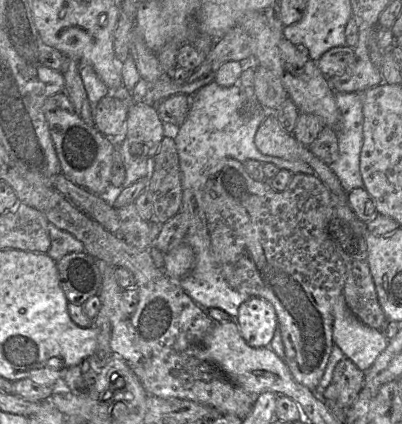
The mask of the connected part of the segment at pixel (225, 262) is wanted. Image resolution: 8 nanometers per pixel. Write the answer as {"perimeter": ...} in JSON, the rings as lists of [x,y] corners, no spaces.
{"perimeter":[[[223,158],[209,170],[209,176],[203,192],[203,210],[207,220],[213,256],[222,271],[224,279],[232,289],[251,297],[263,298],[273,305],[277,314],[285,350],[284,361],[291,375],[298,383],[312,391],[316,391],[334,345],[333,306],[338,296],[343,293],[347,275],[346,265],[328,235],[328,223],[331,217],[330,190],[315,174],[295,173],[285,190],[276,191],[267,180],[259,182],[252,179],[245,170],[243,163],[233,158]]]}

